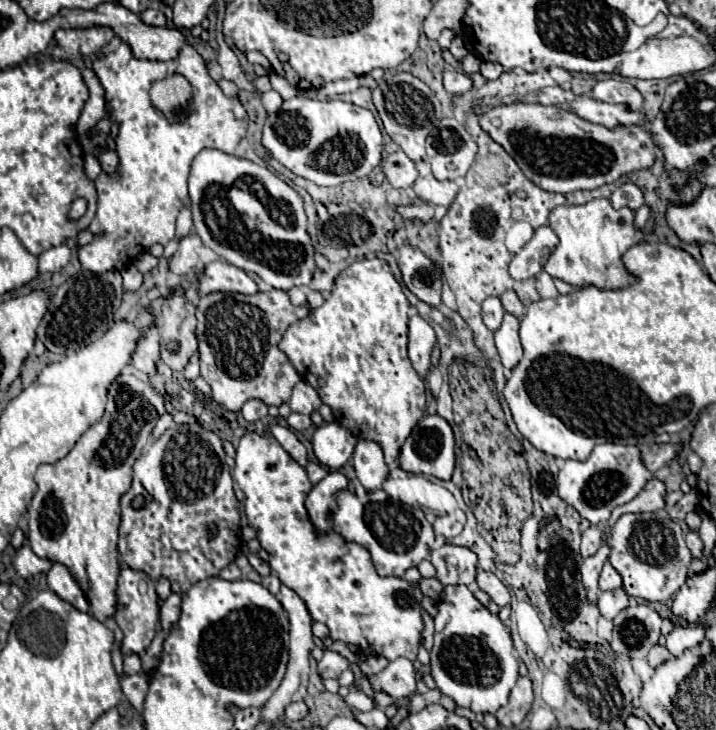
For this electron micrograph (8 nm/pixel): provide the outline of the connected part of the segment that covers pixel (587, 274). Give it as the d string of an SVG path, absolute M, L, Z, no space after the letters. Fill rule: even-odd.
M597 198L583 206L557 206L549 216L549 226L559 238L559 244L545 264L545 272L551 278L559 278L571 286L593 284L599 288L623 288L633 282L621 256L637 244L643 234L633 228L633 212L629 208L615 210L607 198Z

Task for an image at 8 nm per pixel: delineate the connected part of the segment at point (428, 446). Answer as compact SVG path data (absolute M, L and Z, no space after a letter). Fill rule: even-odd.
M437 414L423 416L419 420L419 424L413 428L411 436L405 440L399 462L405 472L427 474L427 476L435 476L439 480L451 480L453 468L455 468L455 438L453 438L453 430L447 424L447 420Z

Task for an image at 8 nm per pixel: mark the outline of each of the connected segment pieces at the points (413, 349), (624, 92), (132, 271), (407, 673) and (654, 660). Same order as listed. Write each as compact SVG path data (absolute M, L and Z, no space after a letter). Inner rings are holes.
M413 314L409 318L409 360L421 378L425 378L425 374L429 372L431 366L429 354L433 344L435 344L435 330L425 318Z
M599 80L593 88L593 98L601 100L601 102L615 102L615 104L627 104L631 110L639 110L643 104L643 96L639 94L639 90L629 84L629 82L621 82L621 80Z
M133 264L129 268L123 268L121 276L123 276L123 288L125 290L137 290L141 286L141 282L143 282L141 272Z
M397 658L393 662L389 662L389 666L385 670L381 670L379 674L373 676L373 690L385 692L391 698L405 698L415 694L415 668L411 660L405 658Z
M655 644L653 648L651 648L651 652L649 652L649 656L647 656L647 660L649 660L649 664L653 666L653 668L657 668L657 666L661 666L665 660L669 660L671 658L671 654L669 654L669 650L665 648L665 646L659 646L659 644Z

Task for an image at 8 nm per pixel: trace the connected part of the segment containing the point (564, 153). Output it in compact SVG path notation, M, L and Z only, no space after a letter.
M543 104L485 106L481 128L515 158L529 180L549 192L593 190L615 182L623 174L641 170L643 164L651 168L655 160L655 144L645 128L619 126L617 130L609 130L573 112Z

